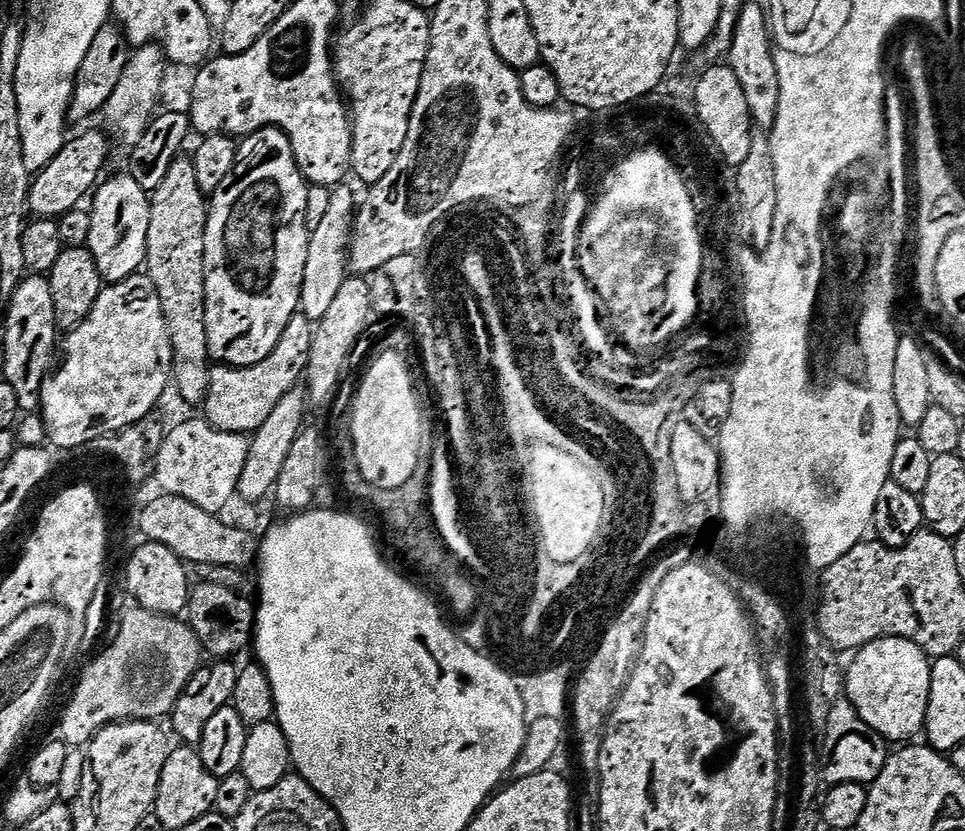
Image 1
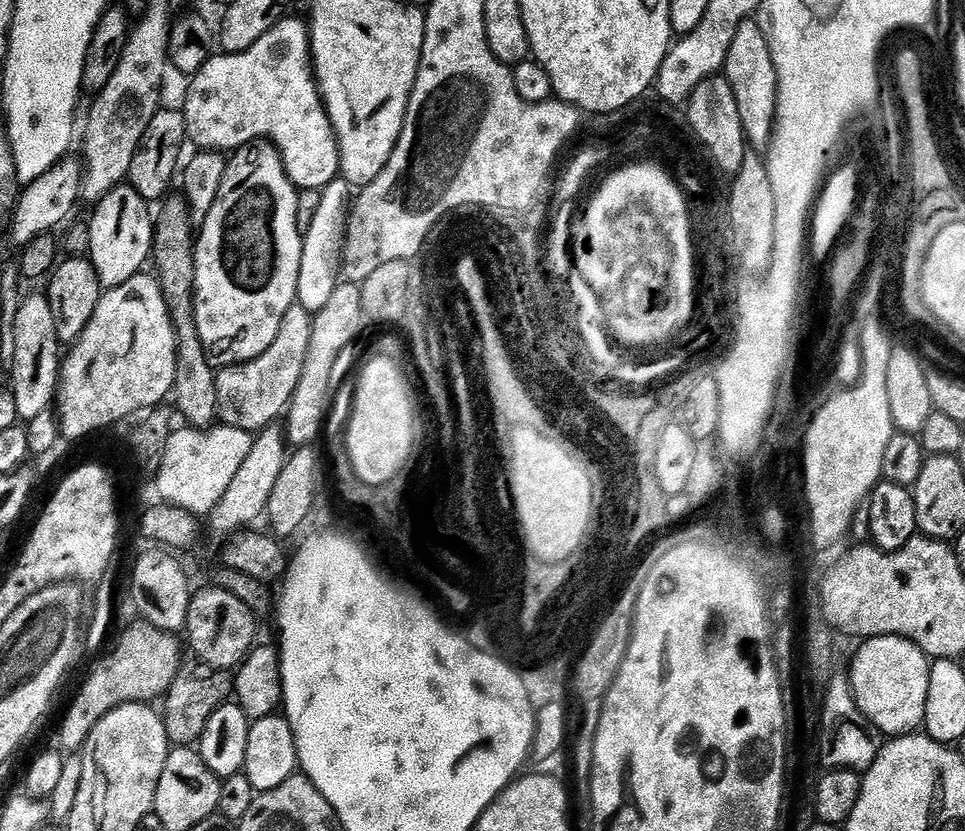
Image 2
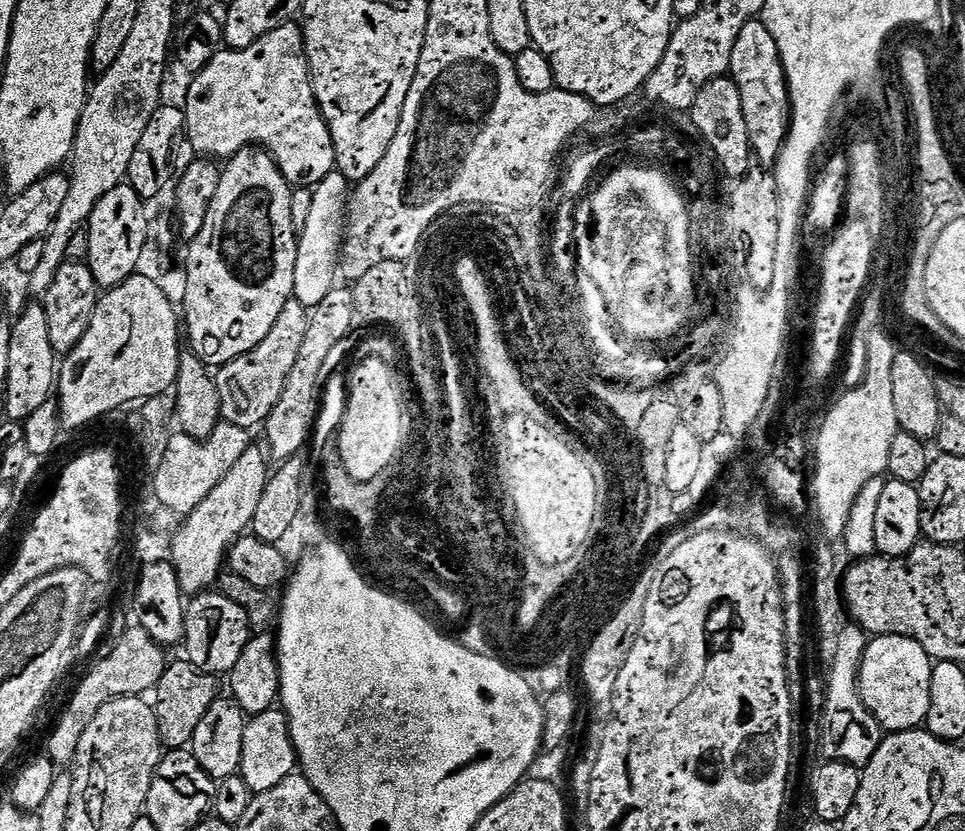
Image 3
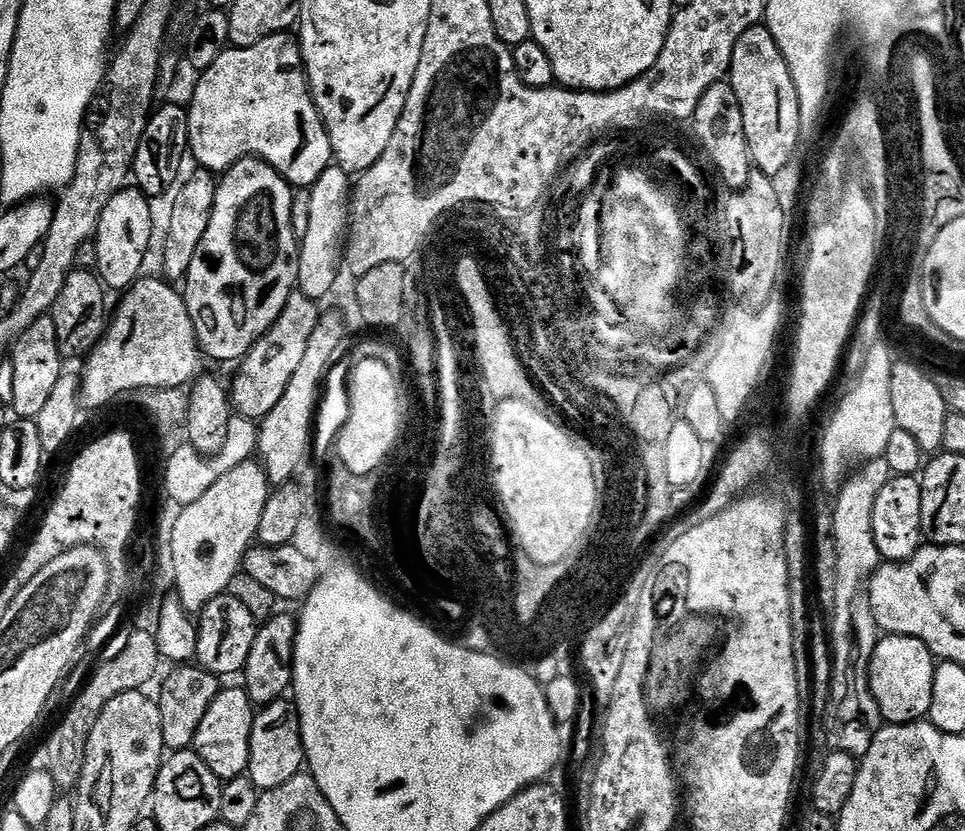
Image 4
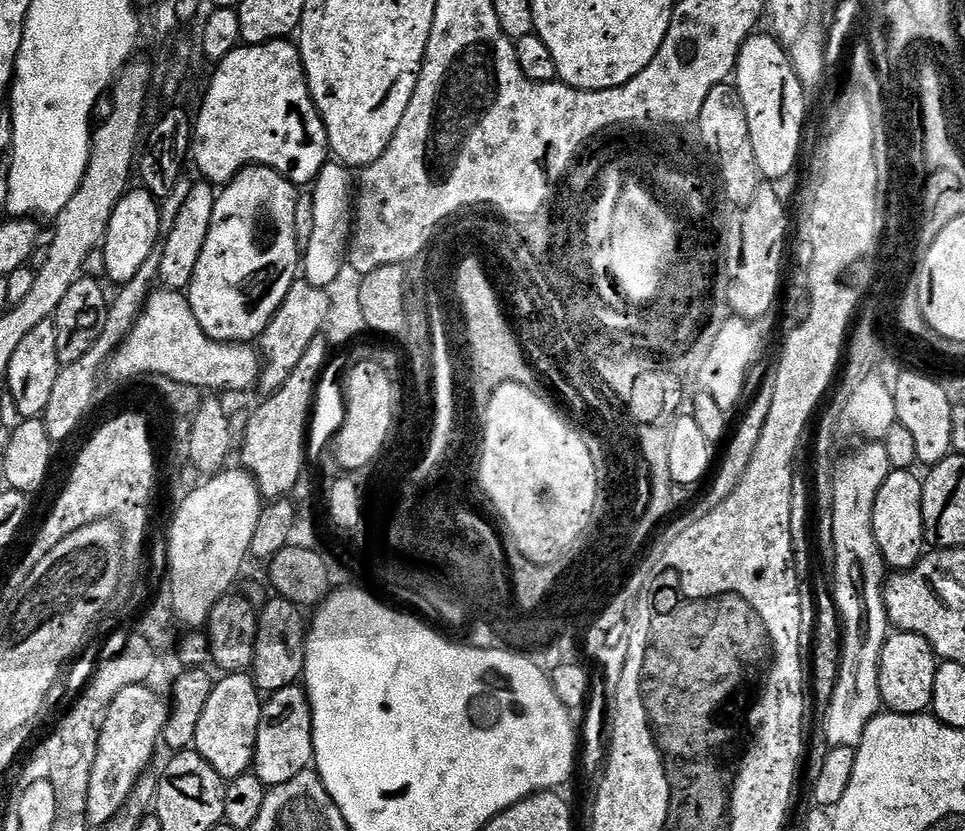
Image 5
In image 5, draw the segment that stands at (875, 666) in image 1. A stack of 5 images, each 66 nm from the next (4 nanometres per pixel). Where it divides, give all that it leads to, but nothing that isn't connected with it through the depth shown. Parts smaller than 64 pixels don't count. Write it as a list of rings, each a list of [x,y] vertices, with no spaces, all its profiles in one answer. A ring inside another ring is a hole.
[[[895,631],[884,643],[879,664],[879,690],[883,705],[892,712],[921,715],[932,705],[938,658],[921,635]]]

